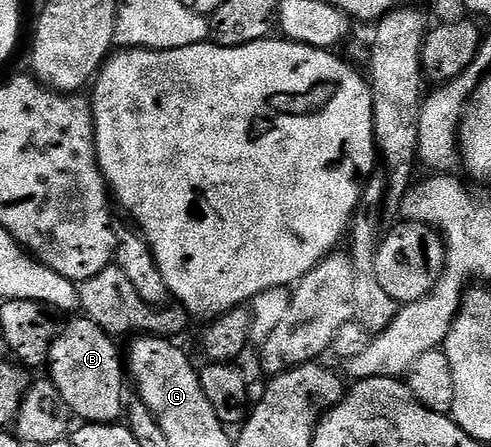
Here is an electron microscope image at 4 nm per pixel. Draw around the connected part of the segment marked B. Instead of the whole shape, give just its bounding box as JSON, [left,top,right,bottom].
[47,318,127,424]

